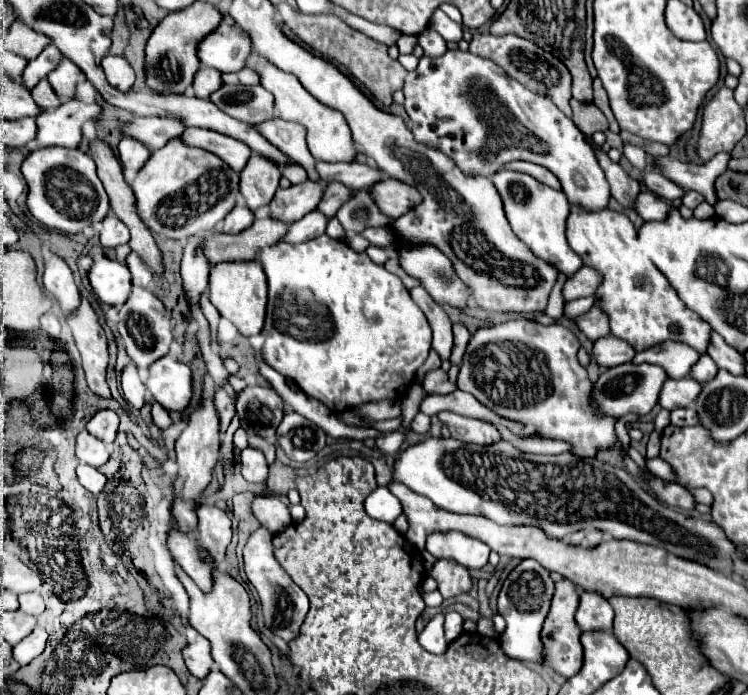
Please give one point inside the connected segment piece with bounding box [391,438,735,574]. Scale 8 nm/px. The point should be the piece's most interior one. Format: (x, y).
(561, 494)

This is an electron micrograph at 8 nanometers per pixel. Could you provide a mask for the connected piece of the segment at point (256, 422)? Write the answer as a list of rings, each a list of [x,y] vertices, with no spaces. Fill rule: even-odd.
[[[253,386],[245,388],[237,400],[237,414],[241,428],[247,434],[273,438],[279,422],[283,420],[283,398],[273,388]]]

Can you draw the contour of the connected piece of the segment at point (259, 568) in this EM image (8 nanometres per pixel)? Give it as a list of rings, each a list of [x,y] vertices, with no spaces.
[[[259,528],[251,534],[249,542],[243,548],[243,560],[245,560],[245,574],[249,582],[255,586],[261,602],[261,612],[265,618],[265,626],[285,642],[291,642],[299,636],[299,628],[305,620],[305,614],[309,610],[307,594],[289,578],[289,574],[277,564],[273,558],[273,546],[271,546],[271,532],[267,528]]]

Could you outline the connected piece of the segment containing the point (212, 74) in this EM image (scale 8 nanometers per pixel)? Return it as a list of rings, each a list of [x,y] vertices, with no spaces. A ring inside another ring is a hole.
[[[199,68],[199,72],[195,74],[195,82],[193,82],[193,90],[197,98],[209,98],[215,90],[219,90],[223,84],[221,80],[221,72],[219,70],[211,70],[211,68]]]

